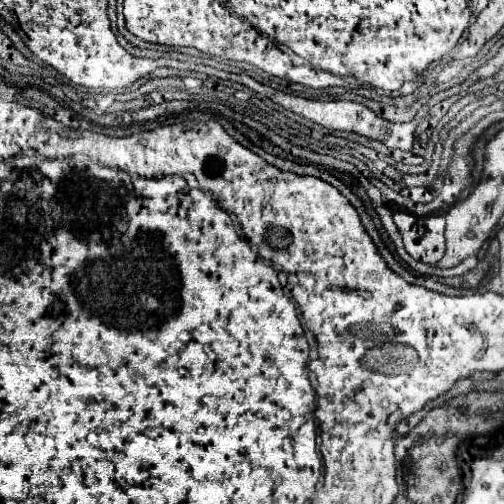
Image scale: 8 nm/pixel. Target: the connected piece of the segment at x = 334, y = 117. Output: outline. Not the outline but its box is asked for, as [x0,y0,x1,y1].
[270,90,424,150]

